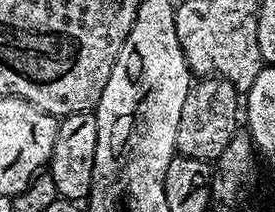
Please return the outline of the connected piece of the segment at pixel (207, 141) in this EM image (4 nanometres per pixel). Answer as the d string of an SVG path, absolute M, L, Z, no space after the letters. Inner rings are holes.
M198 77L189 87L187 100L183 100L183 112L179 112L179 132L175 132L177 154L212 163L239 133L237 118L239 122L239 91L222 78Z

